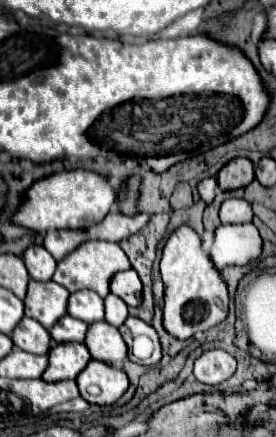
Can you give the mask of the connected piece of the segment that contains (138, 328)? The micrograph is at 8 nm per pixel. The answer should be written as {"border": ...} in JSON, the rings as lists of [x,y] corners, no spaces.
{"border":[[[128,317],[124,321],[124,325],[120,327],[120,335],[126,341],[128,349],[132,349],[132,343],[134,343],[136,337],[148,337],[152,341],[152,347],[154,347],[152,355],[150,355],[152,357],[150,363],[158,363],[158,359],[160,359],[160,343],[158,343],[158,335],[156,335],[154,327],[150,327],[148,323],[144,323],[138,317]]]}

